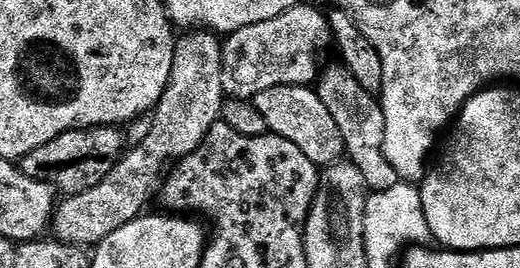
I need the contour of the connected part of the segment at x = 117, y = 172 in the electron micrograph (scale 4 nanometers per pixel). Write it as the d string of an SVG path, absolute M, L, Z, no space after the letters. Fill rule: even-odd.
M201 28L187 34L187 38L175 41L172 76L168 76L168 88L164 88L164 96L153 109L155 119L149 135L140 145L129 147L96 188L69 195L59 203L52 219L52 234L57 241L96 248L116 228L143 217L146 205L159 197L164 176L183 158L199 150L208 132L221 119L222 104L228 97L222 79L223 39Z

